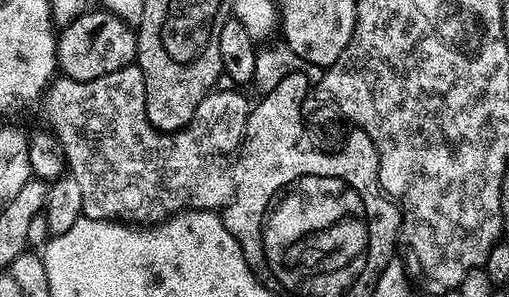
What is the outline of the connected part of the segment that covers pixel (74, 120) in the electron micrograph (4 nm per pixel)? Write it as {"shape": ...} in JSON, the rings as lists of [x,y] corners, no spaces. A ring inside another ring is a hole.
{"shape":[[[133,62],[126,65],[122,70],[114,74],[106,74],[102,78],[93,80],[75,80],[69,76],[61,75],[53,79],[48,85],[46,93],[42,98],[42,105],[48,111],[47,127],[55,132],[60,139],[60,149],[64,151],[67,171],[78,178],[78,186],[82,189],[82,210],[84,216],[90,220],[111,220],[127,226],[155,226],[163,224],[171,216],[177,216],[179,212],[216,212],[228,207],[232,202],[233,186],[232,173],[230,171],[230,157],[239,149],[246,130],[246,122],[250,111],[250,100],[243,96],[243,91],[232,90],[236,92],[220,92],[213,90],[209,92],[206,98],[198,106],[194,118],[179,132],[157,132],[156,127],[146,118],[146,82],[142,78],[140,65]]]}

